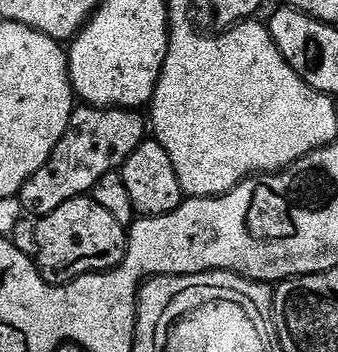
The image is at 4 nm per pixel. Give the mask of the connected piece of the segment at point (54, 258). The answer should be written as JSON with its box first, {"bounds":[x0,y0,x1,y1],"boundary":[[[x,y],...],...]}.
{"bounds":[34,197,128,285],"boundary":[[[90,197],[58,205],[54,213],[37,222],[36,228],[38,249],[34,262],[40,269],[40,276],[53,285],[73,283],[78,277],[99,271],[113,271],[126,257],[128,232],[125,224],[114,221],[114,216]]]}

